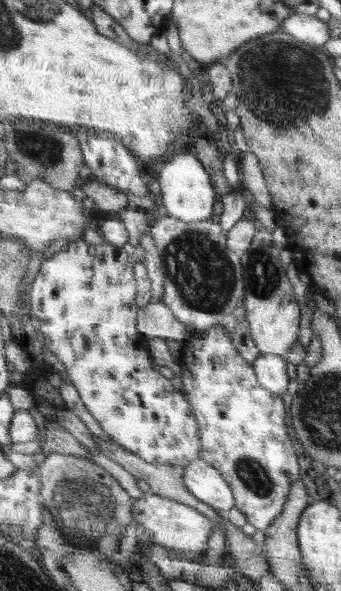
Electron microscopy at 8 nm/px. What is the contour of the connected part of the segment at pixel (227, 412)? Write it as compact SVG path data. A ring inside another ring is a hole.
M216 324L207 331L185 339L181 346L181 383L190 396L192 412L196 416L202 449L199 458L215 466L226 478L234 492L235 506L244 513L247 522L266 531L283 512L291 487L298 480L298 458L286 432L286 410L280 394L264 388L255 375L254 364L244 360L223 325Z

